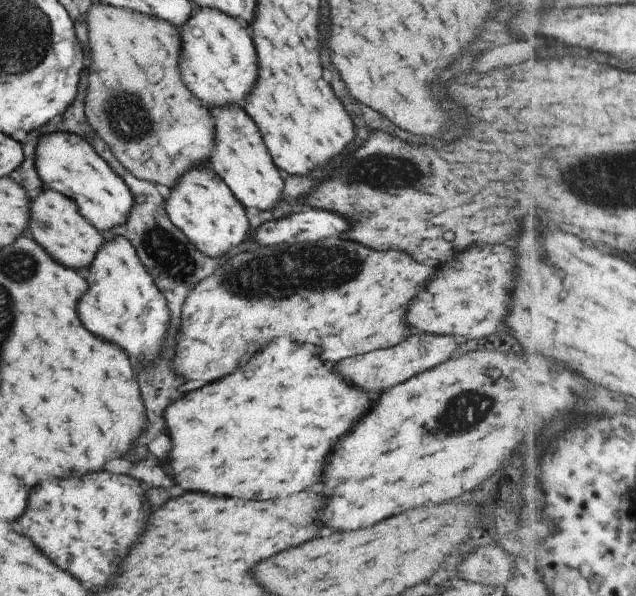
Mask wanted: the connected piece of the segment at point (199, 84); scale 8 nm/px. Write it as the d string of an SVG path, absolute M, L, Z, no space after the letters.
M196 5L190 20L179 28L184 40L180 70L190 92L210 108L222 108L224 104L246 100L258 78L258 56L246 26L216 8Z

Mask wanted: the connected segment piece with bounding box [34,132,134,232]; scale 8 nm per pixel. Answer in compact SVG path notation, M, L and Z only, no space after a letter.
M56 132L44 138L40 136L40 140L36 142L34 168L44 187L71 198L78 205L80 214L100 232L128 222L134 196L108 162L98 156L82 136L74 136L70 132Z

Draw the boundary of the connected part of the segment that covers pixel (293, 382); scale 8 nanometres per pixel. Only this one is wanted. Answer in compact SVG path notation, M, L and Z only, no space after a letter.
M278 338L276 342L272 342L272 346L264 346L264 350L260 350L260 354L256 354L256 358L250 358L240 370L232 372L228 378L216 380L216 382L208 384L208 388L204 386L196 392L190 392L182 400L174 402L174 406L170 404L166 408L166 424L168 424L170 440L174 444L172 452L170 452L168 470L174 476L174 480L178 484L182 484L184 488L208 492L214 496L238 496L238 498L246 498L246 500L262 500L262 498L266 500L266 498L278 498L280 490L282 490L282 494L292 496L292 494L298 494L298 492L302 492L302 490L306 490L312 484L322 480L322 470L326 466L326 458L330 456L334 444L340 438L344 438L354 428L354 424L358 424L366 416L368 410L370 410L368 392L358 388L358 386L350 386L340 374L336 376L336 372L320 360L320 350L316 346L292 342L288 338Z

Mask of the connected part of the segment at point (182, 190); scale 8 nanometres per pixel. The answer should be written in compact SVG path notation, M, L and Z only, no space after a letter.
M210 164L208 168L198 166L190 168L184 178L178 180L174 188L170 188L170 197L162 200L170 222L184 233L184 236L206 256L218 258L228 254L232 248L240 246L248 238L250 224L249 214L245 206L238 199L226 183Z

